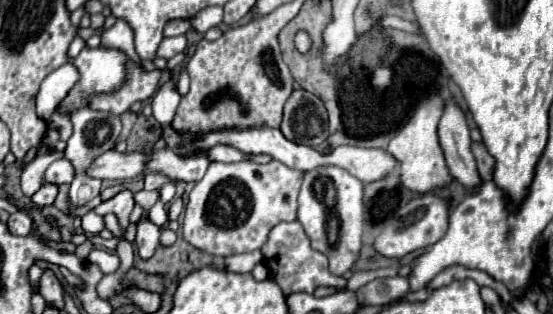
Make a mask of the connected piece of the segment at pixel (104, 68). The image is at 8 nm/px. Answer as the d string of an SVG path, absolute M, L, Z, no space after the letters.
M84 46L82 52L74 58L72 62L80 74L80 80L76 82L76 86L66 94L66 98L60 102L60 106L56 108L56 112L60 112L62 116L70 116L72 112L84 108L90 104L90 100L98 94L112 94L116 90L120 90L126 80L128 80L128 64L130 64L130 56L120 50L120 48L104 48L104 46Z

